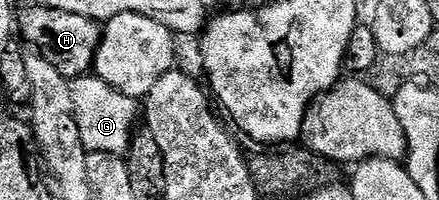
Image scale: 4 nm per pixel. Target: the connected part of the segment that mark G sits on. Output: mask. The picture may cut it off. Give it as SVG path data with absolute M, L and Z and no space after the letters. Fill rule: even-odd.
M91 73L70 80L70 85L77 129L81 129L81 141L86 145L88 152L100 151L110 155L126 156L131 148L131 136L137 127L135 118L138 115L140 118L141 115L140 104Z

